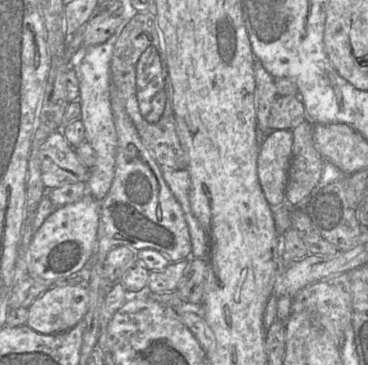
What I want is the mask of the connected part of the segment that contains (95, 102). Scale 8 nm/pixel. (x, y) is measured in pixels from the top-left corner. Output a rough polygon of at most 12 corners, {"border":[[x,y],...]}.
{"border":[[119,34],[84,47],[78,66],[80,120],[96,153],[87,190],[106,197],[118,140],[110,61]]}

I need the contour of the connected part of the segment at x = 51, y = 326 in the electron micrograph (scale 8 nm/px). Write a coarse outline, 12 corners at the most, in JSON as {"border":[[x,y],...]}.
{"border":[[54,285],[28,307],[26,325],[67,331],[89,302],[82,285]]}

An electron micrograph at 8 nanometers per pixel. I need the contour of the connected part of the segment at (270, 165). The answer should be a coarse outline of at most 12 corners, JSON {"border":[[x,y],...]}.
{"border":[[292,132],[266,133],[257,176],[271,207],[285,204]]}

